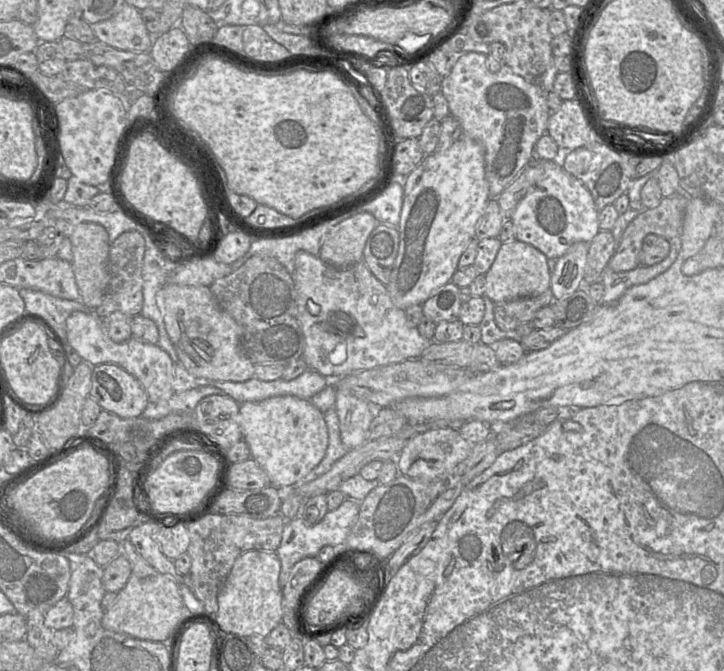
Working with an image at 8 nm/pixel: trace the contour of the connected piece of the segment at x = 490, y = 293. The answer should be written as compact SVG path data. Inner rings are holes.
M514 239L502 243L493 264L485 274L485 296L494 303L507 302L517 298L534 298L551 286L551 272L547 257L534 246Z

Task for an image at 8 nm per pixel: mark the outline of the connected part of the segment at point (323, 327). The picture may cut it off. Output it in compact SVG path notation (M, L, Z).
M300 250L295 255L295 269L293 275L296 289L297 320L304 336L304 351L302 357L307 363L309 369L319 372L326 379L339 379L354 372L369 370L393 363L399 363L408 359L418 359L422 356L424 350L431 344L431 340L424 338L419 333L418 328L412 326L408 322L405 311L395 306L389 295L387 286L381 283L372 274L363 260L349 267L336 268L325 263L319 256L315 256L304 250Z

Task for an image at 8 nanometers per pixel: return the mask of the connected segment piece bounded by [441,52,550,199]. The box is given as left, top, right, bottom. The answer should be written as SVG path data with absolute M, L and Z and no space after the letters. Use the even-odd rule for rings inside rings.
M479 52L463 53L451 72L442 78L441 92L446 98L450 114L461 124L463 134L476 141L485 151L485 175L489 185L490 199L502 191L533 160L533 149L538 139L547 133L550 109L547 92L540 86L527 82L507 65L492 73L486 65L487 55Z

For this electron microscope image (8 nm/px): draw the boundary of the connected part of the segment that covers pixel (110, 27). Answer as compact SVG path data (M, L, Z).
M127 3L111 18L93 24L92 30L97 40L125 51L148 52L154 39L140 10Z

